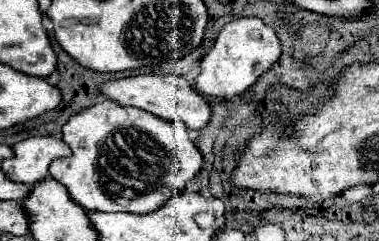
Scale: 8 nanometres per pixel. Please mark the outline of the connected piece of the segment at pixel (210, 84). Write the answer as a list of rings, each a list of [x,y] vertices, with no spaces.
[[[255,16],[235,18],[225,24],[205,58],[201,60],[199,76],[195,78],[195,88],[213,98],[239,96],[251,84],[255,84],[265,70],[281,56],[281,44],[275,32]]]

